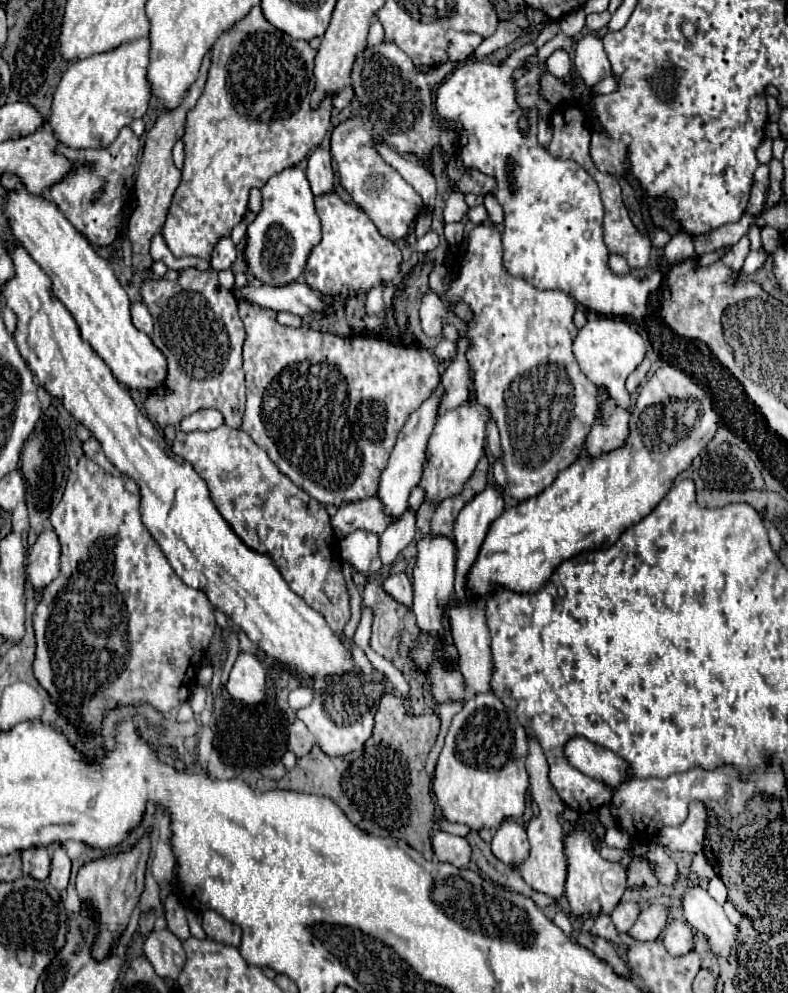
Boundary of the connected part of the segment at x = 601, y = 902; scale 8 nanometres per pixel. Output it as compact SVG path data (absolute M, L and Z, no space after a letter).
M577 829L573 835L567 835L565 841L567 853L567 885L565 897L571 907L571 915L611 915L613 909L621 903L623 893L627 891L627 869L631 865L631 857L623 857L619 863L605 861L599 851L593 847L589 833L585 829Z

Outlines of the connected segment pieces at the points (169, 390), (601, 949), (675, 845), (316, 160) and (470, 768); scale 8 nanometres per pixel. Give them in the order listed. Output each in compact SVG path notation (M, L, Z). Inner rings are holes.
M189 267L179 273L177 281L171 281L171 287L155 287L155 279L145 279L141 301L155 321L151 341L167 359L167 375L163 385L159 385L165 395L143 393L147 417L161 427L173 427L199 409L217 409L227 427L241 427L245 405L241 357L245 329L233 293L219 287L217 271Z
M573 931L573 937L579 941L579 945L587 947L589 951L595 953L597 959L605 961L619 977L631 977L631 971L629 967L623 963L623 959L617 955L613 943L609 943L607 939L601 939L601 937L591 937L589 933L579 933L579 931Z
M693 801L693 803L689 803L687 819L677 827L659 829L659 833L653 837L653 841L671 851L699 853L703 849L705 821L707 821L705 805L701 801Z
M317 147L307 157L307 179L311 183L313 195L331 193L333 191L333 167L331 167L331 153L323 147Z
M493 693L471 695L453 717L445 747L439 755L433 793L441 813L449 821L465 823L473 831L499 829L505 819L519 819L525 811L529 773L525 759L529 753L527 733L499 697Z

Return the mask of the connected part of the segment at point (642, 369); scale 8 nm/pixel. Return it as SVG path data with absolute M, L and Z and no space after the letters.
M645 359L645 361L627 377L627 391L629 391L629 393L635 393L635 391L637 391L639 383L645 379L649 367L651 367L651 363L649 363L649 359Z

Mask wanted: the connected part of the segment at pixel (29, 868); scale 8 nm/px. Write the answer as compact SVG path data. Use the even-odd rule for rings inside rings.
M25 849L21 853L25 875L45 881L51 873L51 855L49 849Z

